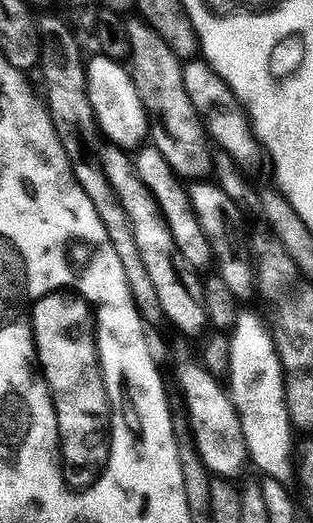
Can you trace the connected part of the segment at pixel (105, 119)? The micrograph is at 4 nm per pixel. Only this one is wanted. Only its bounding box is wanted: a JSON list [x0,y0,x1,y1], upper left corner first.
[86,53,149,148]

